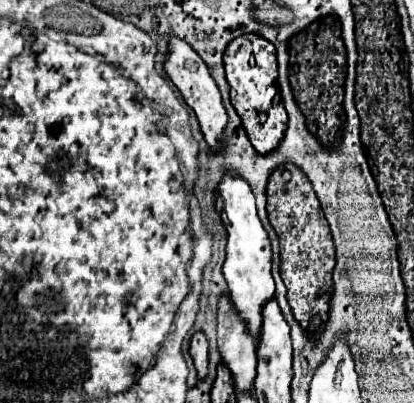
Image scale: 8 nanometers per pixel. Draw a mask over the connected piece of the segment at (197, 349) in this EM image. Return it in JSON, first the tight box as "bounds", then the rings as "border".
{"bounds":[191,333,209,379],"border":[[[195,333],[193,339],[191,339],[191,357],[193,357],[193,363],[195,363],[195,369],[197,369],[197,377],[203,379],[207,375],[207,363],[209,363],[209,353],[207,353],[209,345],[207,345],[207,339],[203,333]]]}

